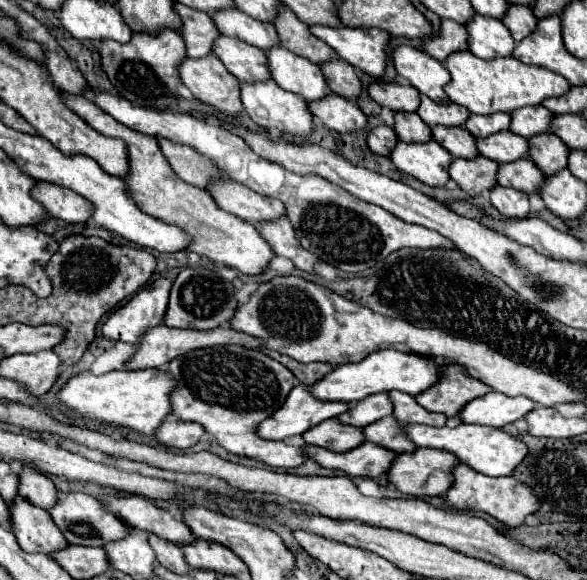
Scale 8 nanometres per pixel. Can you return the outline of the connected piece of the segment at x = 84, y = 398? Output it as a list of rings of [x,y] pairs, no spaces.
[[[143,369],[143,371],[109,371],[103,375],[93,375],[83,371],[69,379],[69,383],[59,391],[59,399],[77,417],[89,417],[103,423],[117,423],[131,427],[145,435],[153,435],[165,417],[171,413],[171,393],[175,391],[175,377],[165,369]]]

